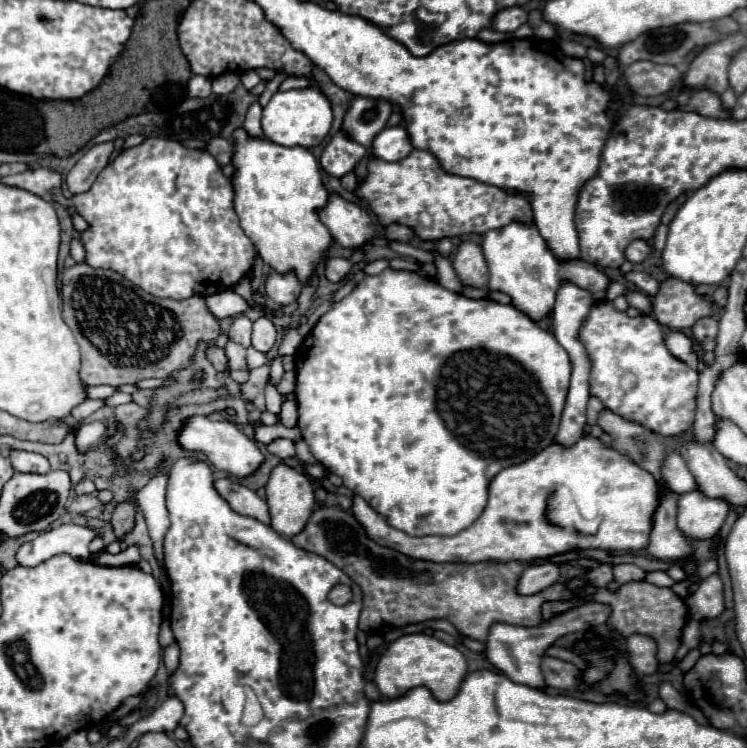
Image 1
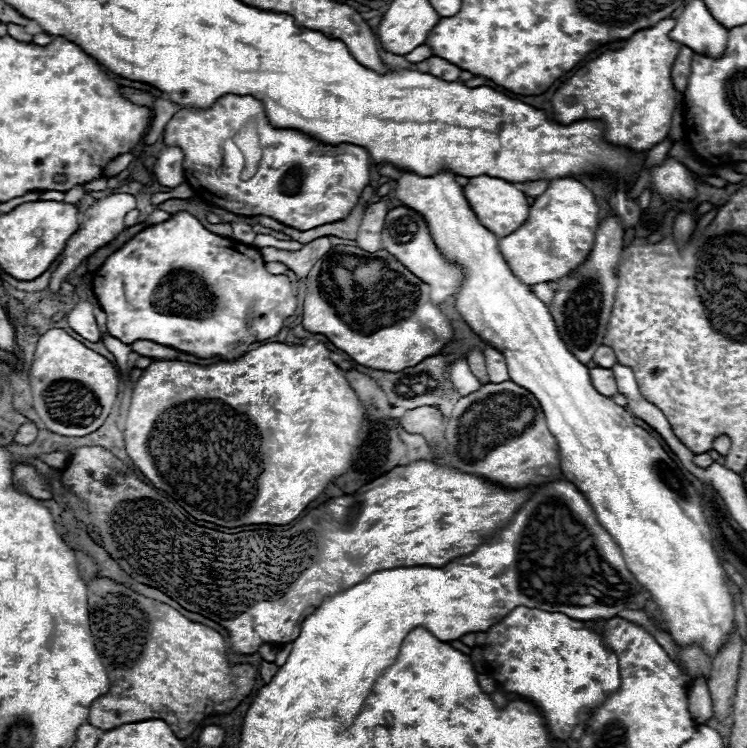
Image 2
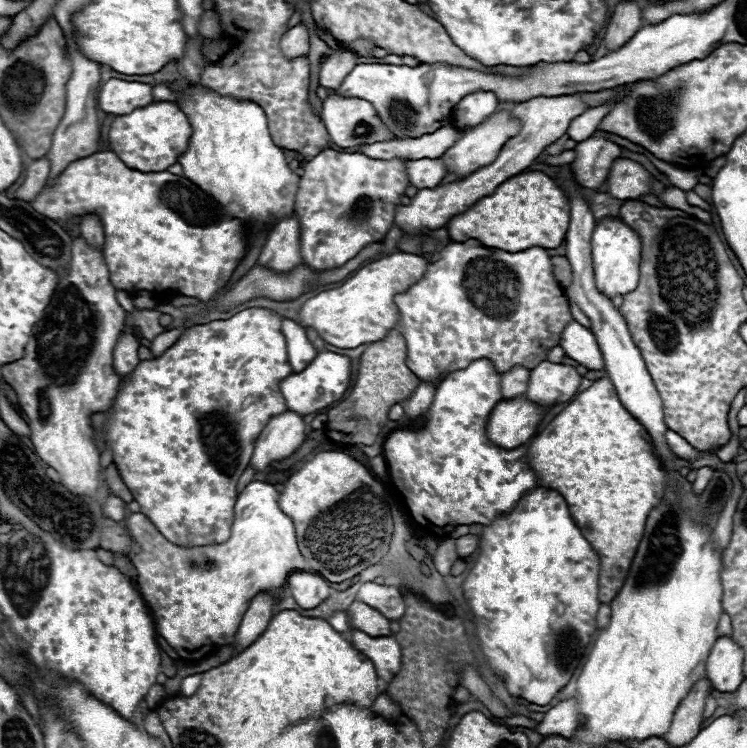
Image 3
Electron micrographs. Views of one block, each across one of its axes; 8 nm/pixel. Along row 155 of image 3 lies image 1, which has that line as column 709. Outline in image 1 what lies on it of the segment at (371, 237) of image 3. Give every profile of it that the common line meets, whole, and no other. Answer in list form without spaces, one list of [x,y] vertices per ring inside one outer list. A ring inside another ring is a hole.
[[[704,318],[698,320],[692,328],[692,338],[698,344],[700,356],[706,364],[712,362],[714,356],[714,346],[716,346],[716,334],[718,334],[718,320],[716,318]]]

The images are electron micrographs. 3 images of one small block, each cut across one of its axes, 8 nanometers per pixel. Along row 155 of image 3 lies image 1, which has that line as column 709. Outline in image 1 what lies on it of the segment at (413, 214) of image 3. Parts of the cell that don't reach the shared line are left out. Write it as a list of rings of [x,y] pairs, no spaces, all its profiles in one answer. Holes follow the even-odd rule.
[[[700,490],[678,496],[678,530],[690,540],[712,540],[726,516],[730,506],[724,500],[708,498]]]

